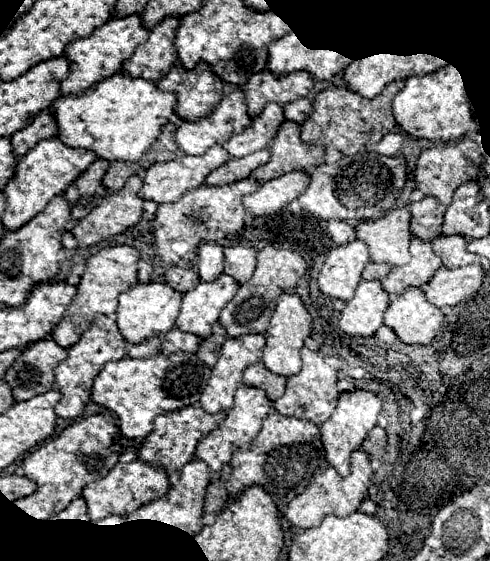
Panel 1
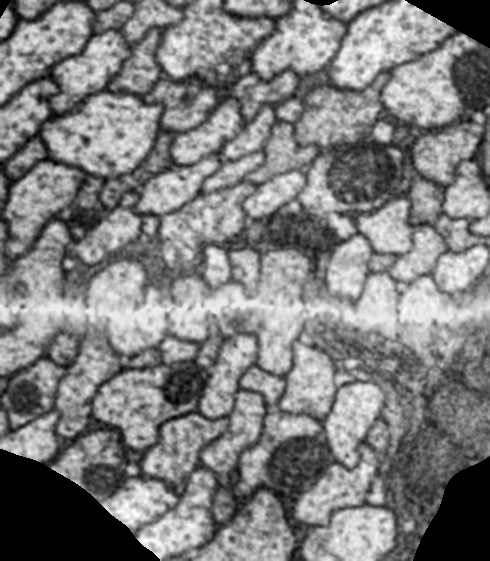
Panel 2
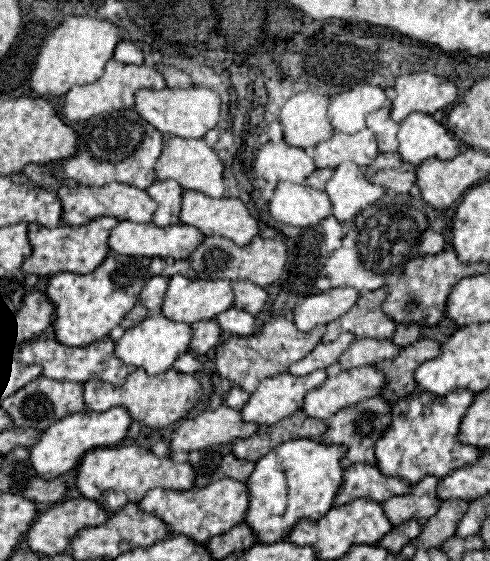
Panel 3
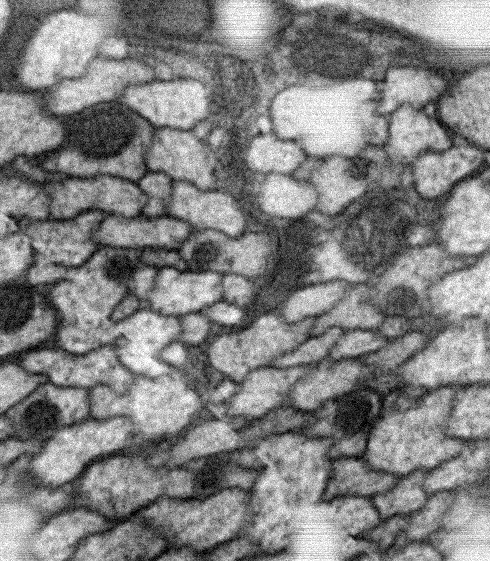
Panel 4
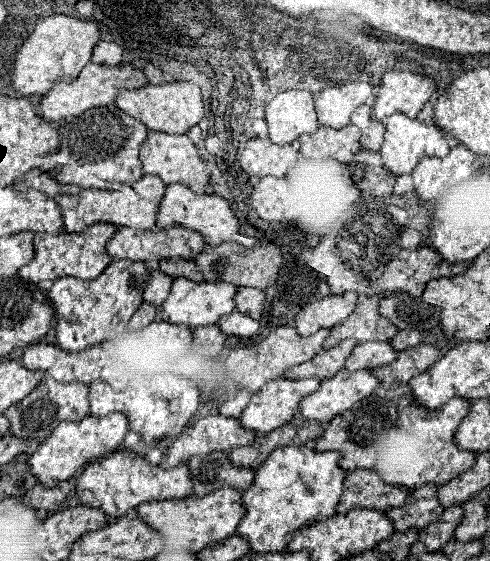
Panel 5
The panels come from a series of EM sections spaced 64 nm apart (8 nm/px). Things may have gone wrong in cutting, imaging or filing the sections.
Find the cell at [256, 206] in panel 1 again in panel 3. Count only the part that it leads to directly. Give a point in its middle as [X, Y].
[331, 305]

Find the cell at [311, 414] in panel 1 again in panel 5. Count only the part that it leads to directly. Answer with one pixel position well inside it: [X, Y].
[177, 159]

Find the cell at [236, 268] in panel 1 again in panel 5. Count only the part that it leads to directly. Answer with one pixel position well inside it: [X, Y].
[251, 302]

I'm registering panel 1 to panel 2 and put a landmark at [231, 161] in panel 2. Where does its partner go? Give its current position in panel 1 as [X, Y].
[233, 159]

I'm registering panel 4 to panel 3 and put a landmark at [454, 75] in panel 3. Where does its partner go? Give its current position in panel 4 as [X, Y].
[446, 67]

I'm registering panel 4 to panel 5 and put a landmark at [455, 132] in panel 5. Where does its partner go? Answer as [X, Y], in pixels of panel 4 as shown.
[457, 128]

